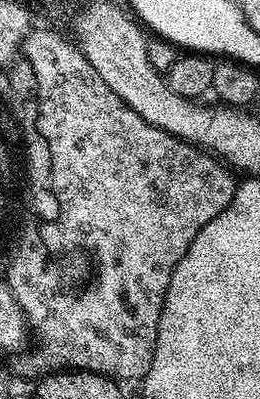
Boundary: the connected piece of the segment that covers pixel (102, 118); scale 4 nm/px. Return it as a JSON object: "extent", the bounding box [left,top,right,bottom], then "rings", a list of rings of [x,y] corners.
{"extent":[21,33,238,382],"rings":[[[42,33],[29,40],[28,49],[40,81],[40,125],[52,148],[57,204],[52,224],[47,221],[50,219],[41,216],[35,225],[43,236],[43,244],[52,249],[47,262],[55,274],[63,262],[79,254],[79,262],[72,264],[77,273],[75,288],[79,291],[71,293],[65,284],[54,283],[51,300],[56,302],[57,308],[43,324],[41,349],[30,356],[22,355],[21,368],[32,378],[66,368],[97,372],[118,382],[144,381],[147,370],[151,370],[151,358],[155,358],[155,338],[171,274],[183,254],[187,254],[191,242],[195,242],[199,230],[229,205],[237,192],[238,177],[216,156],[178,136],[152,128],[139,118],[139,114],[95,74],[71,40],[62,43],[57,36]]]}

